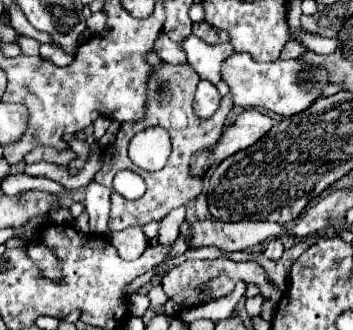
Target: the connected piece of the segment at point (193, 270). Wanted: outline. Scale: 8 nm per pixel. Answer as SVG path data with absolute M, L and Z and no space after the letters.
M226 257L222 259L216 259L216 261L186 261L178 267L174 267L170 273L166 273L162 277L162 289L168 297L176 297L180 301L188 299L188 301L198 301L200 299L200 293L198 293L198 287L200 285L206 285L208 291L206 291L206 299L212 301L212 299L218 299L218 297L224 297L228 293L232 293L234 285L238 281L244 281L244 283L252 283L252 285L258 285L262 297L270 299L272 303L278 303L280 297L282 297L282 291L278 289L278 285L274 285L274 281L268 277L266 269L256 263L256 261L244 261L244 263L234 263Z

